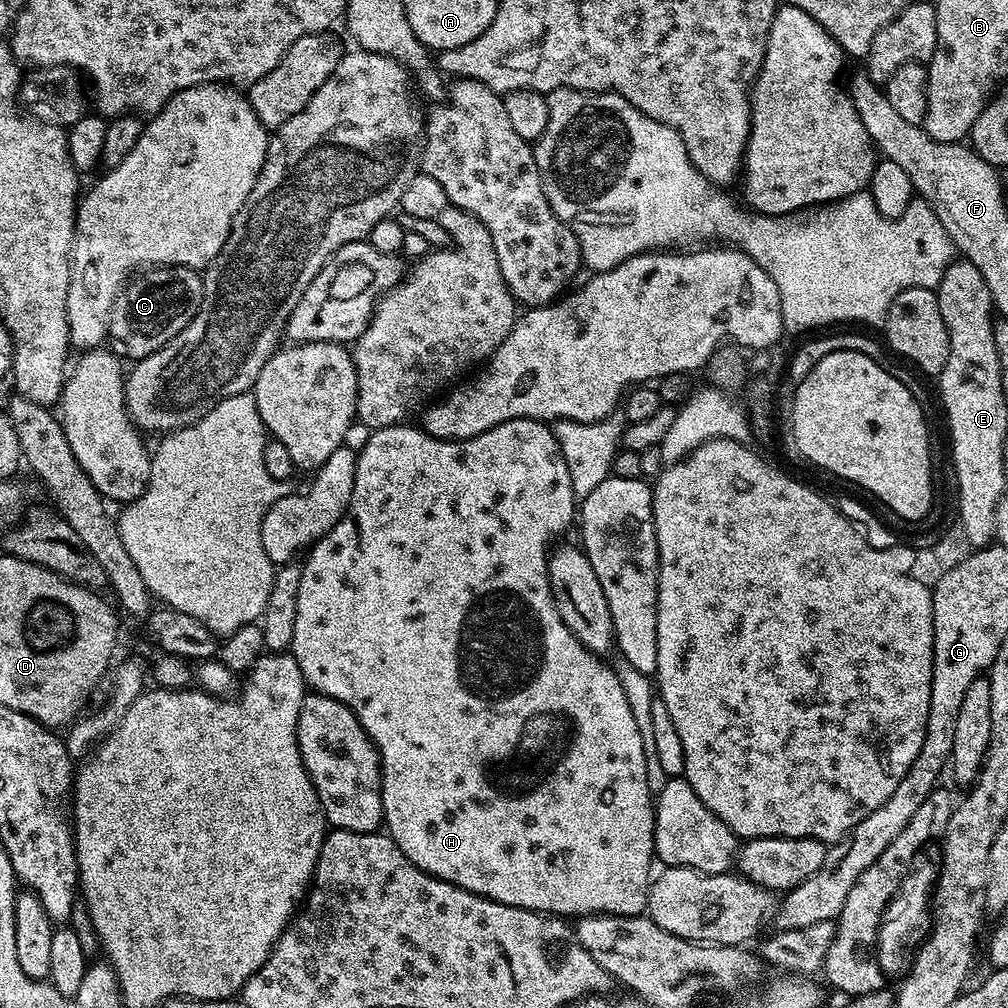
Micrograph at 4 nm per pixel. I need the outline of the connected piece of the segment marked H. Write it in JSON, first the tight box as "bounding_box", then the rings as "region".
{"bounding_box":[290,420,656,918],"region":[[[507,420],[507,421],[506,421],[506,422],[502,422],[502,423],[501,423],[501,424],[499,424],[499,425],[498,425],[498,426],[494,426],[494,427],[493,427],[493,428],[491,428],[491,429],[490,429],[490,430],[486,430],[486,431],[485,431],[485,432],[483,432],[483,433],[482,433],[482,434],[478,434],[478,435],[477,435],[477,436],[475,436],[475,437],[474,437],[474,438],[470,438],[470,439],[469,439],[469,440],[439,440],[439,439],[438,439],[438,438],[434,438],[434,437],[433,437],[433,436],[432,436],[432,435],[431,435],[431,434],[430,434],[430,433],[428,433],[428,432],[425,432],[425,431],[424,431],[424,429],[423,429],[423,427],[420,427],[420,426],[416,426],[416,428],[404,428],[404,427],[408,427],[408,426],[393,426],[393,427],[390,427],[390,428],[377,428],[377,429],[375,429],[375,431],[373,431],[373,432],[372,432],[372,433],[371,433],[371,435],[369,435],[369,436],[372,436],[372,437],[370,437],[370,438],[369,438],[369,440],[368,440],[368,441],[366,441],[366,442],[365,442],[365,444],[364,444],[364,449],[362,449],[362,450],[361,450],[361,449],[359,449],[359,452],[358,452],[358,455],[357,455],[357,458],[356,458],[356,473],[355,473],[355,474],[354,474],[354,490],[353,490],[353,491],[352,491],[352,497],[351,497],[351,498],[350,498],[350,502],[349,502],[349,503],[348,503],[348,509],[347,509],[347,510],[346,510],[346,514],[345,514],[345,515],[344,515],[344,517],[342,517],[342,518],[341,518],[341,519],[340,519],[340,520],[339,520],[339,522],[338,522],[338,523],[336,523],[336,525],[335,525],[335,526],[333,526],[333,527],[332,527],[332,528],[331,528],[331,530],[329,530],[329,532],[327,532],[327,534],[325,534],[325,535],[324,535],[324,536],[323,536],[323,537],[322,537],[322,539],[321,539],[321,540],[317,540],[317,541],[316,541],[316,543],[315,543],[315,544],[313,544],[313,545],[312,545],[312,547],[311,547],[311,549],[310,549],[310,551],[309,551],[309,552],[308,552],[308,553],[307,553],[307,556],[308,556],[308,555],[309,555],[309,556],[308,556],[308,561],[306,561],[306,562],[305,562],[305,563],[304,563],[304,562],[303,562],[303,564],[302,564],[302,567],[301,567],[301,582],[300,582],[300,583],[299,583],[299,587],[298,587],[298,596],[297,596],[297,613],[296,613],[296,615],[295,615],[295,617],[294,617],[294,634],[293,634],[293,640],[292,640],[292,645],[291,645],[291,647],[290,647],[290,654],[291,654],[291,655],[292,655],[292,656],[293,656],[293,658],[295,658],[295,659],[296,659],[296,661],[297,661],[297,662],[298,662],[298,670],[302,670],[302,678],[303,678],[303,679],[304,679],[304,683],[305,683],[305,685],[307,685],[307,687],[308,687],[308,688],[309,688],[309,689],[311,689],[311,691],[314,691],[314,692],[321,692],[321,693],[322,693],[322,695],[324,695],[324,696],[329,696],[329,697],[330,697],[330,698],[334,698],[334,699],[335,699],[335,700],[337,700],[337,701],[338,701],[338,702],[342,702],[342,703],[343,703],[343,704],[344,704],[344,705],[345,705],[345,706],[347,706],[347,707],[348,707],[348,709],[350,709],[350,711],[352,711],[352,713],[354,713],[354,715],[355,715],[355,716],[356,716],[356,717],[357,717],[357,718],[358,718],[358,722],[359,722],[359,723],[360,723],[360,724],[361,724],[361,725],[362,725],[362,727],[364,727],[364,729],[365,729],[365,730],[366,730],[366,734],[367,734],[367,735],[368,735],[368,736],[369,736],[369,737],[370,737],[370,739],[372,739],[372,740],[373,740],[373,741],[374,741],[374,743],[375,743],[375,744],[376,744],[376,748],[377,748],[377,749],[378,749],[378,750],[379,750],[379,752],[380,752],[380,793],[381,793],[381,794],[382,794],[382,810],[383,810],[383,811],[384,811],[384,824],[385,824],[385,825],[386,825],[386,832],[387,832],[387,835],[389,835],[389,836],[391,836],[391,838],[392,838],[392,840],[393,840],[393,842],[395,842],[395,844],[396,844],[396,845],[397,845],[397,846],[398,846],[398,847],[400,847],[400,849],[401,849],[401,850],[402,850],[402,854],[406,854],[406,858],[410,858],[410,862],[414,862],[414,866],[418,866],[418,867],[419,867],[419,868],[421,868],[421,869],[422,869],[422,870],[423,870],[423,872],[425,872],[425,873],[426,873],[426,874],[430,874],[430,875],[431,875],[431,876],[433,876],[433,877],[434,877],[434,878],[438,878],[438,879],[439,879],[439,880],[445,880],[445,881],[446,881],[446,882],[450,882],[450,883],[451,883],[451,884],[453,884],[453,885],[454,885],[454,886],[458,886],[458,887],[459,887],[459,888],[461,888],[461,889],[462,889],[462,890],[466,890],[466,891],[467,891],[467,892],[473,892],[473,893],[474,893],[474,895],[475,895],[475,896],[484,896],[484,897],[485,897],[485,898],[486,898],[486,899],[488,899],[488,900],[493,900],[493,901],[494,901],[494,902],[498,902],[498,903],[499,903],[499,904],[505,904],[505,905],[506,905],[506,906],[514,906],[514,907],[515,907],[515,908],[525,908],[525,909],[526,909],[526,910],[530,910],[530,911],[531,911],[531,912],[538,912],[538,913],[541,913],[541,914],[551,914],[551,915],[553,915],[553,916],[558,916],[558,917],[561,917],[561,918],[569,918],[569,917],[568,917],[568,916],[572,916],[572,917],[571,917],[571,918],[579,918],[579,917],[582,917],[582,916],[599,916],[599,915],[601,915],[601,914],[603,914],[603,915],[606,915],[606,916],[638,916],[638,915],[641,915],[641,913],[643,913],[643,912],[644,912],[644,911],[645,911],[645,909],[647,909],[647,907],[648,907],[648,890],[649,890],[649,887],[650,887],[650,877],[651,877],[651,876],[652,876],[652,875],[653,875],[653,872],[652,872],[652,864],[653,864],[653,865],[654,865],[654,853],[655,853],[655,851],[656,851],[656,843],[655,843],[655,842],[654,842],[654,826],[655,826],[655,825],[656,825],[656,810],[655,810],[655,807],[654,807],[654,794],[653,794],[653,793],[652,793],[652,791],[650,791],[650,789],[649,789],[649,788],[648,788],[648,783],[647,783],[647,782],[646,782],[646,754],[645,754],[645,753],[644,753],[644,751],[643,751],[643,750],[642,750],[642,734],[638,734],[638,722],[634,722],[634,714],[630,714],[630,706],[629,706],[629,704],[627,704],[627,702],[626,702],[626,694],[622,694],[622,682],[618,682],[618,678],[617,678],[617,677],[616,677],[616,670],[615,670],[615,667],[612,667],[612,666],[609,666],[609,665],[608,665],[608,668],[607,668],[607,666],[606,666],[606,665],[604,665],[604,664],[603,664],[603,662],[602,662],[602,661],[600,661],[600,660],[603,660],[603,659],[601,659],[601,657],[600,657],[600,656],[599,656],[599,655],[597,655],[597,653],[594,653],[594,652],[591,652],[591,650],[590,650],[590,649],[589,649],[589,648],[584,648],[584,647],[583,647],[583,646],[582,646],[582,642],[578,642],[578,638],[574,638],[574,634],[570,634],[570,630],[569,630],[569,629],[568,629],[568,627],[567,627],[567,626],[566,626],[566,622],[562,622],[562,618],[561,618],[561,617],[560,617],[560,615],[559,615],[559,614],[558,614],[558,610],[557,610],[557,609],[556,609],[556,603],[555,603],[555,602],[554,602],[554,598],[553,598],[553,597],[552,597],[552,591],[551,591],[551,590],[550,590],[550,582],[549,582],[549,581],[548,581],[548,557],[549,557],[549,555],[550,555],[550,545],[551,545],[551,544],[552,544],[552,543],[553,543],[553,541],[552,541],[552,542],[551,542],[551,540],[552,540],[552,539],[554,539],[554,538],[555,538],[555,536],[560,536],[560,535],[562,535],[562,534],[563,534],[563,532],[564,532],[564,531],[566,531],[566,530],[567,530],[567,528],[568,528],[568,527],[570,527],[570,526],[571,526],[571,524],[572,524],[572,527],[573,527],[573,524],[574,524],[574,517],[575,517],[575,516],[576,516],[576,515],[577,515],[577,512],[578,512],[578,497],[576,497],[576,495],[575,495],[575,494],[574,494],[574,490],[573,490],[573,489],[572,489],[572,487],[571,487],[571,486],[570,486],[570,470],[566,470],[566,458],[562,458],[562,454],[561,454],[561,453],[560,453],[560,447],[559,447],[559,446],[558,446],[558,442],[557,442],[557,441],[556,441],[556,433],[555,433],[555,431],[553,431],[553,429],[552,429],[552,428],[551,428],[551,427],[549,427],[549,425],[548,425],[548,424],[547,424],[547,423],[544,423],[544,422],[541,422],[541,421],[539,421],[539,420]]]}

